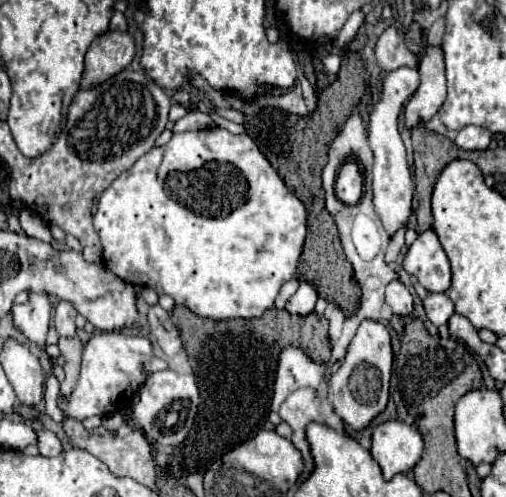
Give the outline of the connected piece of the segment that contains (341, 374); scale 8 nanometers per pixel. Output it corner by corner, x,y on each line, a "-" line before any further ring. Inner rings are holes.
364,320
348,348
342,366
328,380
328,400
334,406
342,422
352,430
362,430
378,416
388,402
388,384
392,370
392,346
390,332
384,324
374,320

